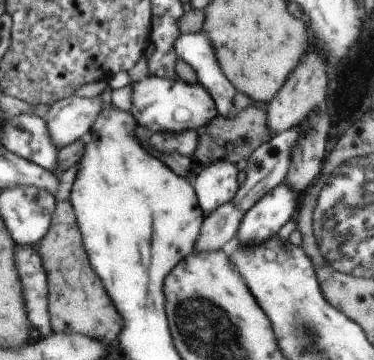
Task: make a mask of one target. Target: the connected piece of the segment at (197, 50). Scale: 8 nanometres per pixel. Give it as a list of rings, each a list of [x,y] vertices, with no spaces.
[[[201,32],[181,34],[173,43],[173,50],[178,59],[185,62],[195,72],[197,83],[211,95],[217,105],[219,116],[234,116],[232,100],[236,90],[223,76],[214,48],[210,40]]]

